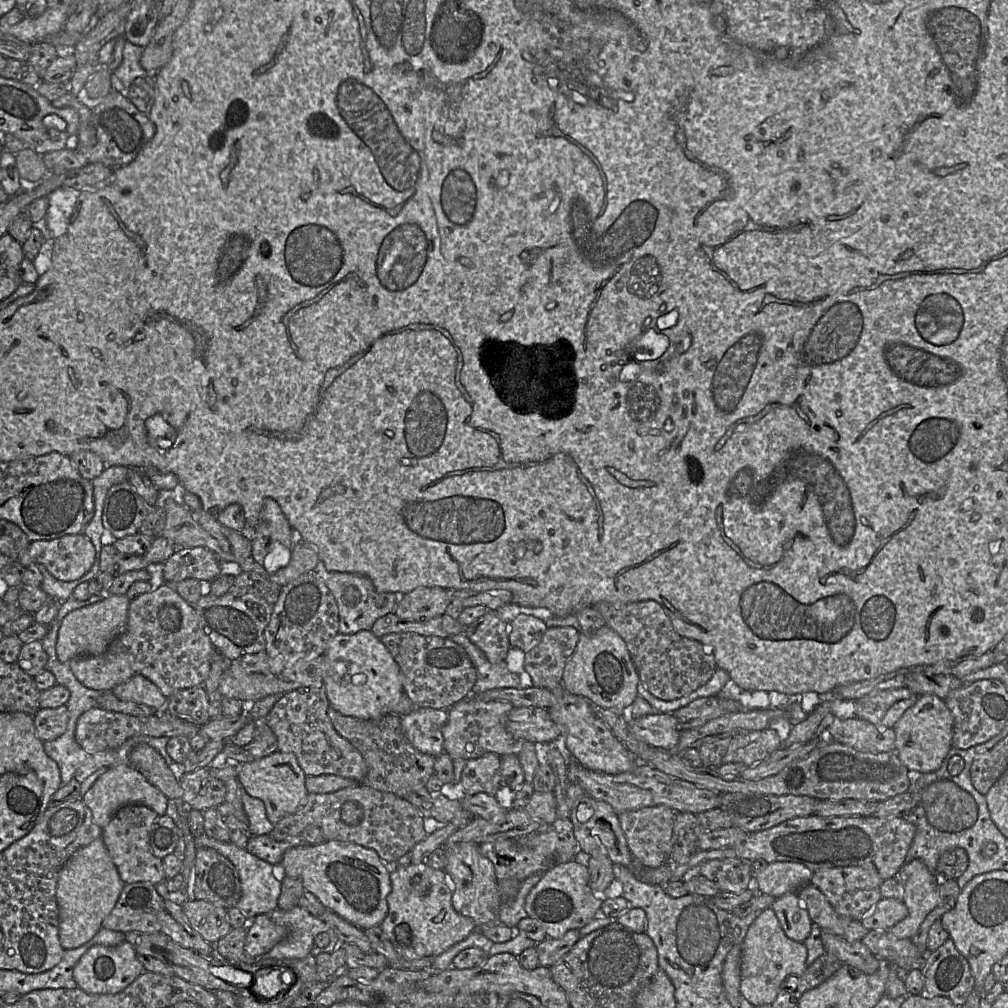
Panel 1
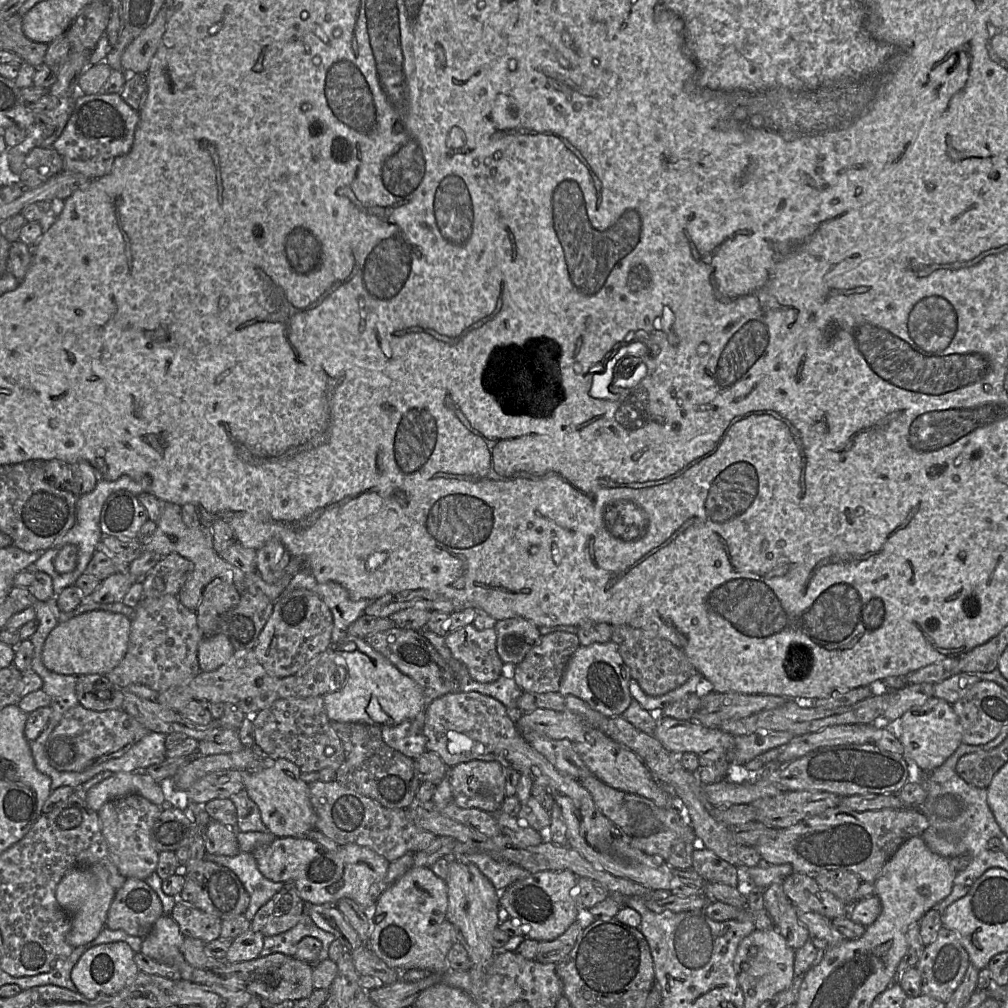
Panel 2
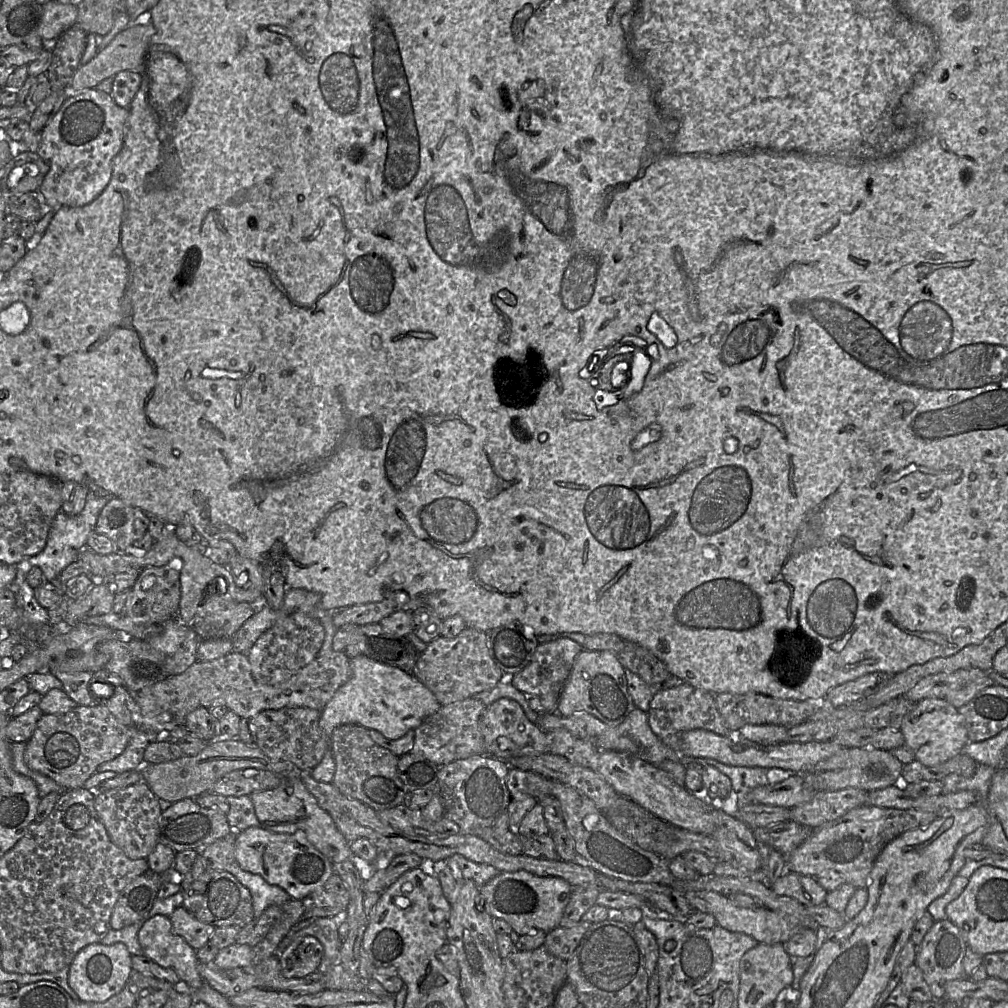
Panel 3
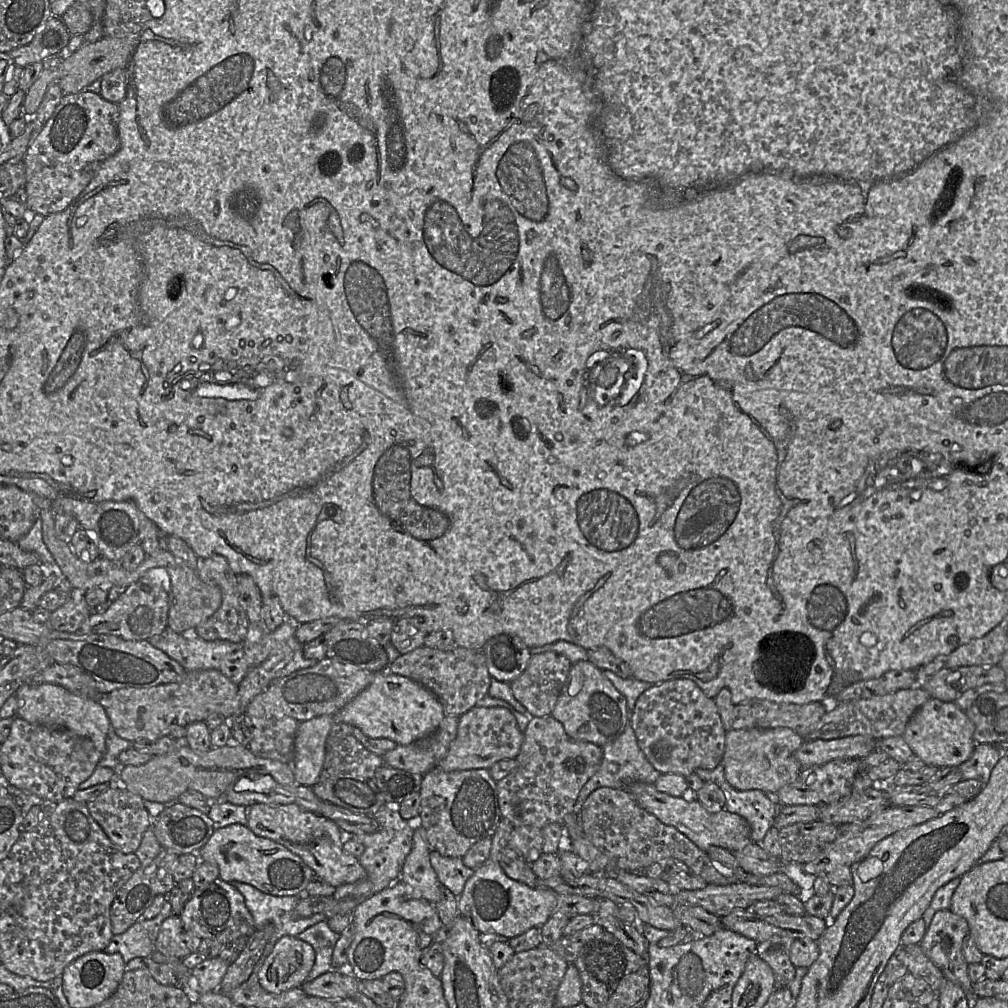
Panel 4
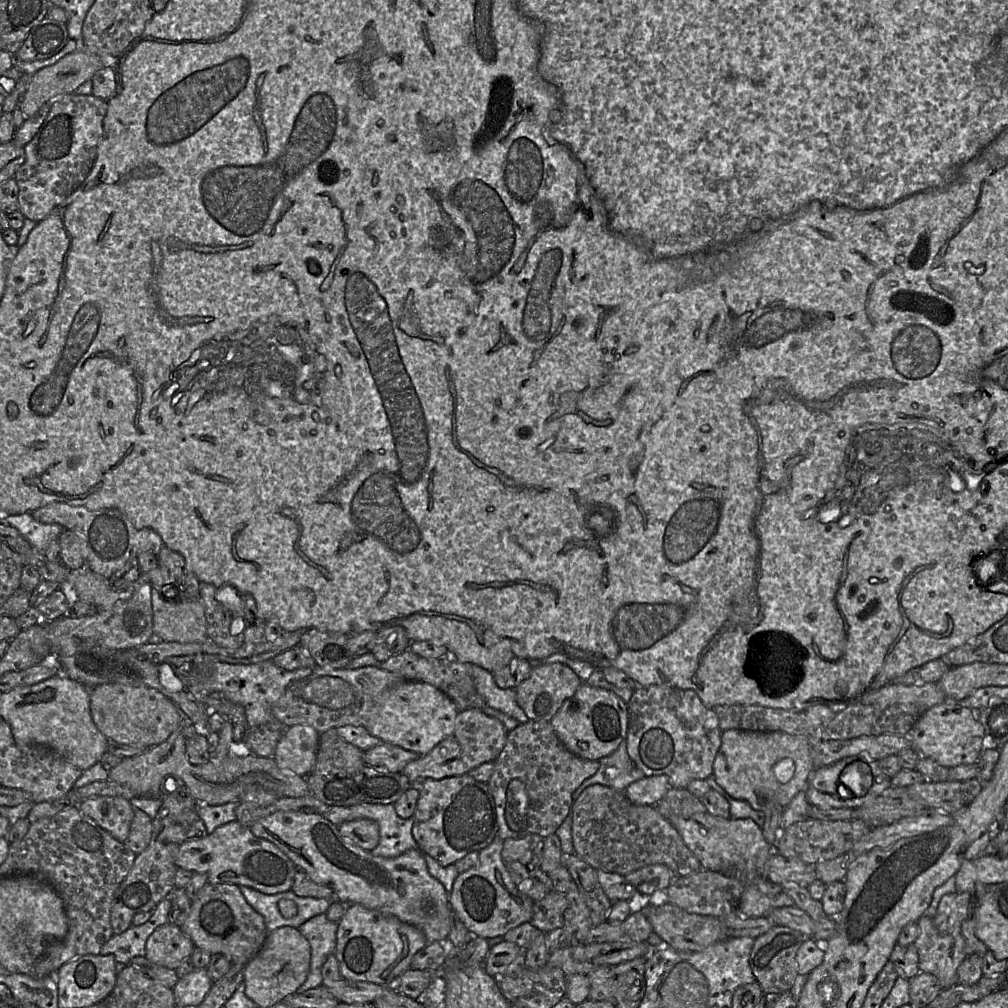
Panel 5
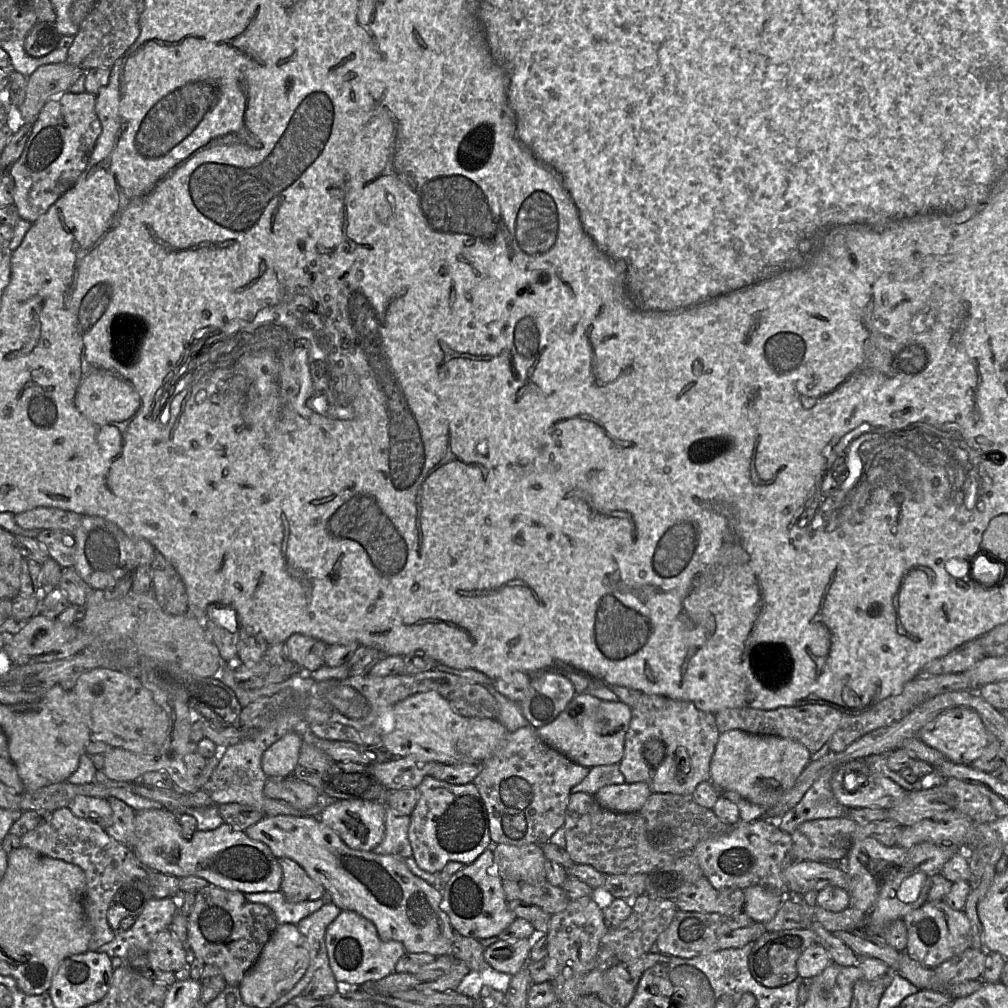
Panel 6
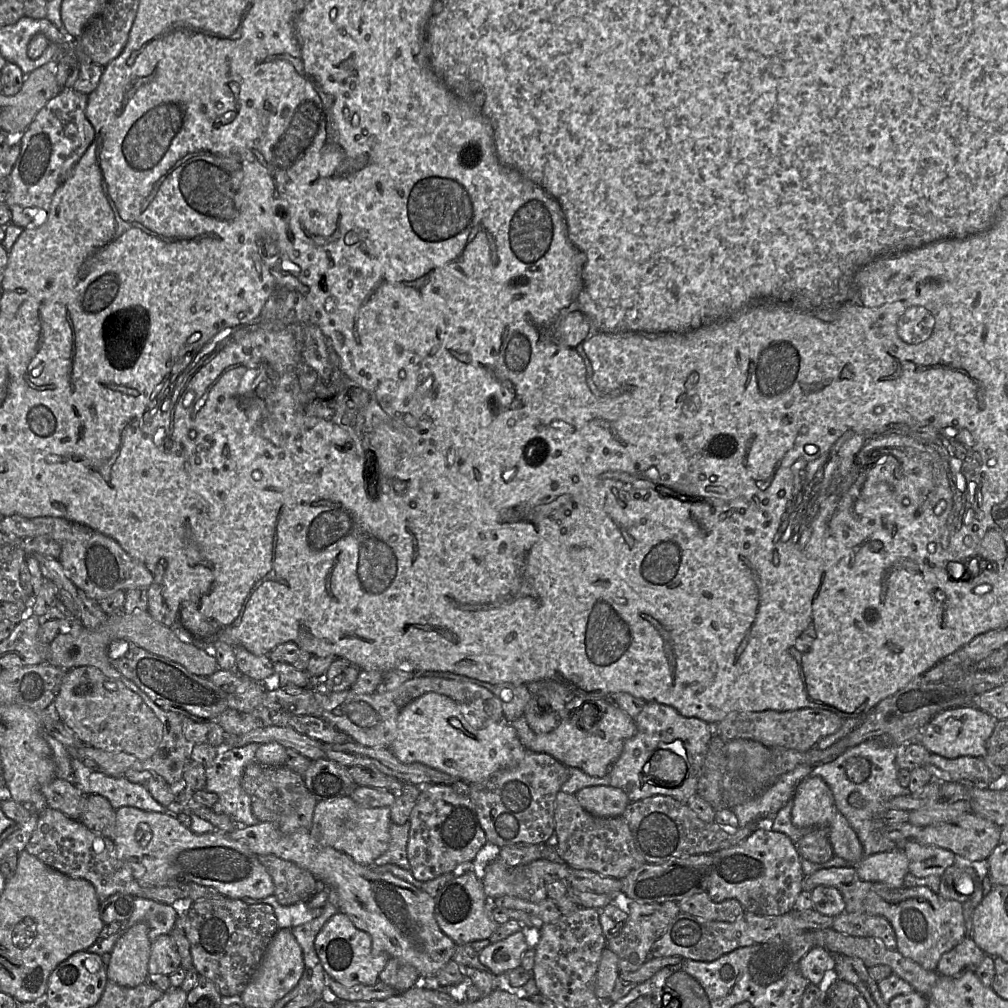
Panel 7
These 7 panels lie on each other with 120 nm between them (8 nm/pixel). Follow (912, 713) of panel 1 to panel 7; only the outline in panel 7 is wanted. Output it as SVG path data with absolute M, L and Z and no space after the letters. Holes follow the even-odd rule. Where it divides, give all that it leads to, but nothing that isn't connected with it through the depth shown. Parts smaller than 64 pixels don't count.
M975 704L949 708L938 713L924 728L920 743L930 752L945 758L985 757L987 742L997 720Z

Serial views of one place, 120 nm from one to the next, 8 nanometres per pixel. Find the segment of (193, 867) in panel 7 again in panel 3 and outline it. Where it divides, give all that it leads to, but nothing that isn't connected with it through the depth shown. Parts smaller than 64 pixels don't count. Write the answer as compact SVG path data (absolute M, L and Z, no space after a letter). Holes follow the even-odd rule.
M261 827L247 828L236 835L235 860L242 870L282 888L294 900L321 889L335 873L332 863L307 841L302 831L289 835L271 833Z

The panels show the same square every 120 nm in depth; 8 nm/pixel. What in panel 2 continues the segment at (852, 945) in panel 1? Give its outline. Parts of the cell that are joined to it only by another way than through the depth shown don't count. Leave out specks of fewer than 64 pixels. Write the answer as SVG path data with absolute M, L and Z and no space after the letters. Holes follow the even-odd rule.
M797 909L797 917L800 923L806 926L809 931L809 938L820 951L824 951L846 939L834 927L831 919L819 913Z

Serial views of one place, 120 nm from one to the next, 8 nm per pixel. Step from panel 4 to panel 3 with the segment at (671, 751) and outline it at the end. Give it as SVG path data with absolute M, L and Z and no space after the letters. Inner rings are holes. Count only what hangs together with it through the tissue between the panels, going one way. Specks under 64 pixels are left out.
M687 683L657 692L647 711L652 731L674 751L680 752L680 734L692 729L705 729L721 736L731 731L717 710L715 696Z

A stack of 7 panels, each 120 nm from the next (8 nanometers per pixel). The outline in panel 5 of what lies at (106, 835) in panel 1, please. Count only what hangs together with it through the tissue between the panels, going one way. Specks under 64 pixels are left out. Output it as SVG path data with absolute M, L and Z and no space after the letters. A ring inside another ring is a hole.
M96 796L83 800L78 807L119 842L127 839L134 817L130 800L120 796Z

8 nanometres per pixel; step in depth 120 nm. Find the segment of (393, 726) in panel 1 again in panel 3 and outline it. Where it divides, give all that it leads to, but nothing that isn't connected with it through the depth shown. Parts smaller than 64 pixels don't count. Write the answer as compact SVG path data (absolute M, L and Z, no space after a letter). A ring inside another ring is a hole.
M346 724L335 728L330 738L331 753L335 763L332 784L342 795L365 803L375 811L405 805L408 795L398 775L399 757L378 746L368 734L368 729Z

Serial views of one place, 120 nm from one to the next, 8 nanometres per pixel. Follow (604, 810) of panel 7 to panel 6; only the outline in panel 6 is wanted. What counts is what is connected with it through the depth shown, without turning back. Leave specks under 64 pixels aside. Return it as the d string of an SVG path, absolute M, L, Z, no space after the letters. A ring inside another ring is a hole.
M646 782L607 785L600 788L594 797L599 805L618 813L639 812L652 794Z

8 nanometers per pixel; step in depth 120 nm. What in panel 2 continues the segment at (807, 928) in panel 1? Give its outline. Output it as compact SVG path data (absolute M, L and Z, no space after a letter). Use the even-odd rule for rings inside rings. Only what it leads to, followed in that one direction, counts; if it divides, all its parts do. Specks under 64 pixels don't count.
M779 880L764 890L765 909L787 944L797 950L809 939L809 931L798 920L797 908L784 893L782 884Z

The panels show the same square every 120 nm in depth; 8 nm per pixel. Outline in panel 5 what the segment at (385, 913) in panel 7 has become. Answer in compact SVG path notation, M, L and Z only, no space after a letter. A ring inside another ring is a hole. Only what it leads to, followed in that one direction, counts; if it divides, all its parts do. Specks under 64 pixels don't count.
M276 811L259 819L250 829L256 837L276 845L296 865L297 869L303 870L312 881L332 888L339 902L346 905L360 904L368 909L391 914L400 921L419 928L427 942L447 940L454 919L454 912L449 905L449 894L444 886L430 875L424 858L425 853L418 848L410 849L393 858L373 856L344 838L338 826L315 813Z

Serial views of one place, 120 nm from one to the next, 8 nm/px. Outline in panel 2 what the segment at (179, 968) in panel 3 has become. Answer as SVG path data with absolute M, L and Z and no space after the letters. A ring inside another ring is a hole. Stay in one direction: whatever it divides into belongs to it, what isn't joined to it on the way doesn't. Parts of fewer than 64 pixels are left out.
M171 915L160 916L142 940L140 952L160 963L173 965L173 957L181 952L184 935Z

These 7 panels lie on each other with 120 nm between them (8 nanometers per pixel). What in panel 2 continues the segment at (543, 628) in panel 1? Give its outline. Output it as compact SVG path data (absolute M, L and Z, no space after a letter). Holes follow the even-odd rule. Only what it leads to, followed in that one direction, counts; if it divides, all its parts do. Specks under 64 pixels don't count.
M521 617L499 620L493 625L497 636L496 650L503 664L520 664L541 638L539 628Z

